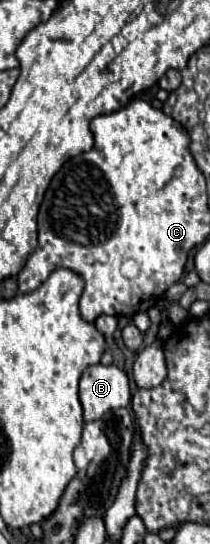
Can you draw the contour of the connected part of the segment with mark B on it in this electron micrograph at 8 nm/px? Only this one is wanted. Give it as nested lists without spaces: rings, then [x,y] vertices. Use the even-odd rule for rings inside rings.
[[[93,365],[85,369],[79,381],[79,401],[83,407],[83,421],[101,419],[103,413],[113,407],[127,407],[131,393],[125,371],[115,365]]]

